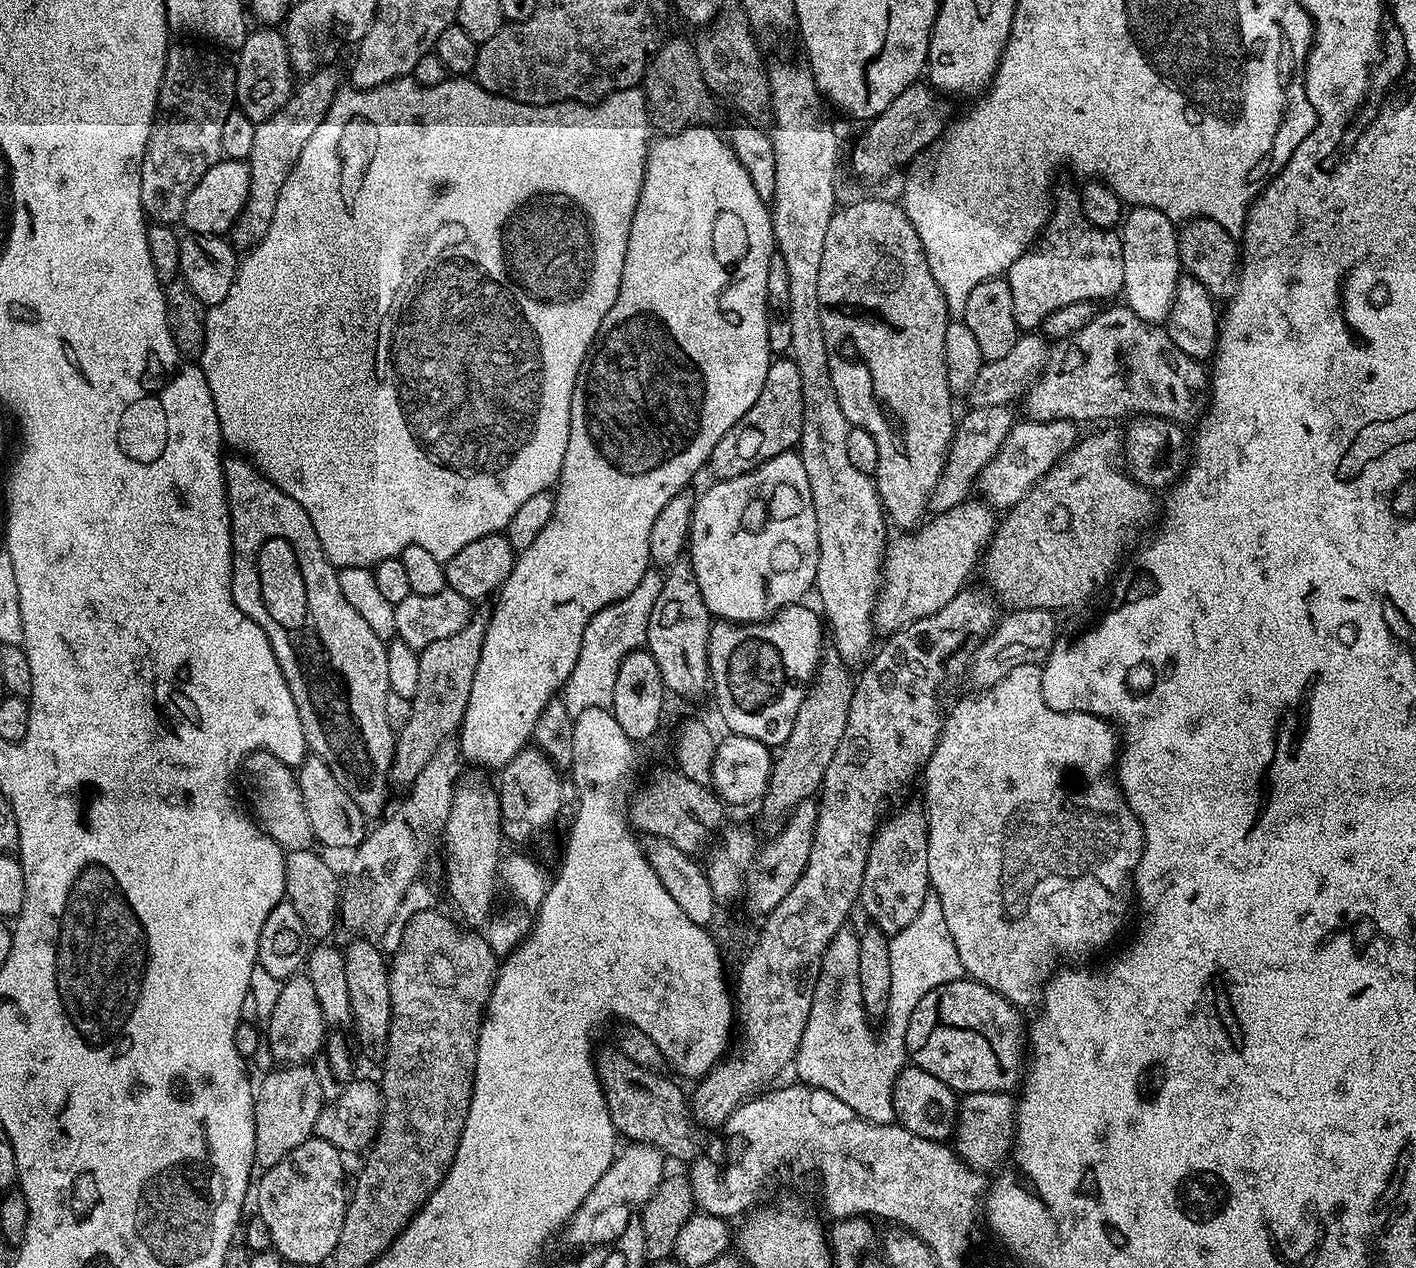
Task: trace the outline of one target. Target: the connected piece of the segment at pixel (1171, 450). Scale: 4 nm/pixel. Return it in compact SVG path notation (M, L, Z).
M1141 416L1133 421L1122 436L1122 463L1128 475L1143 488L1167 489L1180 479L1190 459L1189 437L1184 437L1181 425L1161 416Z

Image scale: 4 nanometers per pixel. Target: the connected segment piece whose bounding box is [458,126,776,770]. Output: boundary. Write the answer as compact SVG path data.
M689 126L680 132L660 134L657 140L655 137L649 143L648 157L646 158L646 166L644 167L644 181L642 182L642 190L640 191L640 201L634 210L634 218L630 222L630 234L626 242L626 262L622 266L622 282L618 290L618 298L614 298L614 306L610 306L606 318L602 318L602 326L598 330L596 339L592 341L592 349L588 351L586 358L582 362L582 366L578 370L578 378L576 379L574 394L572 395L572 405L570 406L570 442L566 442L566 458L562 462L558 487L554 492L556 497L554 514L550 518L550 522L546 522L546 530L542 530L542 534L538 534L538 538L527 550L517 555L516 564L512 568L510 578L506 578L503 588L498 593L498 599L500 601L497 602L496 609L491 609L488 617L486 638L482 642L482 658L478 658L478 670L474 674L474 686L470 686L470 702L464 711L464 722L458 730L458 747L460 749L460 755L465 761L473 760L476 764L485 764L488 768L500 770L505 764L511 762L523 748L529 747L542 710L563 689L564 683L570 678L570 670L574 670L574 666L578 662L578 650L582 650L582 634L586 634L586 626L590 622L590 618L594 618L594 614L598 614L598 610L602 610L607 604L613 604L622 598L626 598L626 594L630 594L630 590L634 590L634 586L638 586L638 582L642 582L642 578L650 571L650 530L654 527L654 518L658 518L662 506L666 506L666 502L670 502L670 498L674 498L674 494L683 492L689 487L688 483L691 482L692 475L700 467L703 469L707 465L708 459L712 456L714 446L718 446L722 434L726 434L726 430L730 430L730 426L734 426L734 422L738 422L742 418L742 414L746 414L746 410L750 410L750 406L754 406L754 398L758 398L758 393L762 391L762 382L766 382L766 370L772 365L774 359L774 353L770 350L768 339L766 338L768 318L770 315L768 299L766 298L766 273L770 270L770 258L776 252L776 239L774 238L774 230L772 229L772 214L765 200L758 198L758 190L754 190L754 182L750 182L750 174L746 174L742 162L738 162L731 143L725 137L723 140L714 129L700 127Z

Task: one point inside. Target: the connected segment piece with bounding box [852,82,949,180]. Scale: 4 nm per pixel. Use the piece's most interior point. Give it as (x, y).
(916, 118)

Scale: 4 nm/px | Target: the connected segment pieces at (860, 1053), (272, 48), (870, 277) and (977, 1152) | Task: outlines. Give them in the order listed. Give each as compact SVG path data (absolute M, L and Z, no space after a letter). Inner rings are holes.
M929 894L925 899L925 905L922 906L921 913L909 925L899 931L896 935L893 935L888 941L890 946L890 994L888 995L888 1005L884 1015L884 1030L882 1034L876 1038L875 1034L872 1033L870 1023L870 1017L864 1010L864 1002L862 1000L862 990L860 989L860 979L858 978L858 946L860 945L859 935L854 931L848 932L849 930L841 930L832 937L832 940L828 944L828 948L824 951L824 962L822 965L822 975L820 982L816 986L816 1001L812 1003L812 1009L810 1010L810 1018L806 1022L806 1030L802 1034L802 1042L800 1043L800 1050L796 1053L794 1061L794 1069L798 1075L799 1083L806 1084L810 1088L821 1088L828 1092L829 1097L842 1101L848 1108L849 1113L855 1114L861 1119L869 1120L875 1124L886 1124L891 1123L895 1119L895 1112L892 1104L892 1090L895 1088L896 1080L900 1076L900 1071L903 1069L908 1062L908 1055L906 1052L905 1036L907 1025L911 1016L918 1006L918 1002L922 1001L922 998L936 987L940 987L943 984L954 982L955 980L961 979L965 975L964 967L962 962L958 958L958 950L954 946L954 938L950 938L950 930L946 930L946 918L942 914L942 902L934 894Z
M260 26L257 29L257 32L256 29L249 31L243 46L238 50L240 61L235 61L234 64L236 69L235 107L242 114L246 114L246 118L250 118L256 125L266 122L266 118L270 118L270 114L277 112L291 98L294 91L294 73L288 64L288 43L284 41L283 31L272 26Z
M860 200L857 204L848 204L833 212L830 226L826 226L826 243L822 245L822 266L818 269L818 302L822 318L822 334L826 338L826 354L832 371L834 394L838 394L838 406L842 406L842 414L846 414L849 425L861 428L874 438L878 446L878 466L874 473L876 493L884 506L887 519L897 524L897 529L912 530L925 519L928 499L944 469L944 459L948 457L948 448L952 445L954 416L952 420L952 400L954 394L946 382L946 362L944 361L944 343L946 342L946 326L950 323L946 298L934 282L934 274L930 274L930 266L926 262L926 254L922 250L922 242L914 230L903 207L895 200Z
M1007 1091L970 1093L959 1101L954 1129L954 1151L960 1159L981 1174L999 1169L1009 1159L1016 1135L1017 1105L1017 1101L1010 1097L1012 1096Z

